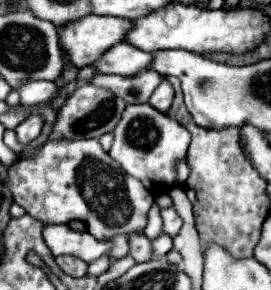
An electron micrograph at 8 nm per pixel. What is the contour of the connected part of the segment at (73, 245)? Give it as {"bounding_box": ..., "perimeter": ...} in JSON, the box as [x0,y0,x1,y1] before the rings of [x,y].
{"bounding_box":[44,226,128,262],"perimeter":[[[46,226],[44,240],[54,256],[72,254],[84,262],[98,260],[102,254],[108,254],[110,260],[124,258],[128,254],[128,238],[112,238],[112,240],[96,240],[90,232],[74,232],[68,226]]]}

